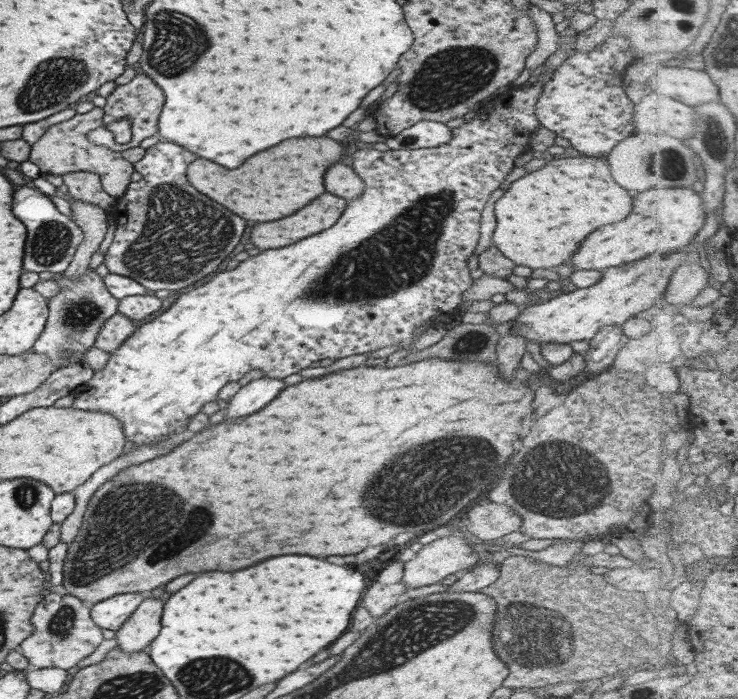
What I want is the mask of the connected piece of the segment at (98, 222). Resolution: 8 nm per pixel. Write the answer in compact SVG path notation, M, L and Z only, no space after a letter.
M78 201L71 202L70 207L72 217L75 219L73 222L81 229L83 238L62 274L69 280L77 280L81 274L85 274L92 254L107 234L107 223L106 214L100 207Z

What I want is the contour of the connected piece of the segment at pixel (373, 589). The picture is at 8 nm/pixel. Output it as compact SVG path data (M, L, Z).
M403 581L393 584L375 582L365 590L365 594L361 598L361 606L367 608L367 612L377 618L397 604L399 594L405 589L407 588Z

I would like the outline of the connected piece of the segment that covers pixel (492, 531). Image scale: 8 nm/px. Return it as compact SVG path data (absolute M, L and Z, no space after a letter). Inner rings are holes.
M489 500L479 502L467 512L469 524L465 526L467 536L479 540L495 540L509 532L519 531L521 517L507 507Z

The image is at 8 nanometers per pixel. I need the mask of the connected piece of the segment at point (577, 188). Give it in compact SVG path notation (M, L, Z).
M559 158L543 168L515 180L507 192L495 202L495 230L493 244L504 258L516 266L529 269L555 269L555 264L567 260L577 244L595 228L623 220L631 210L629 194L617 186L609 176L609 166L599 158Z

